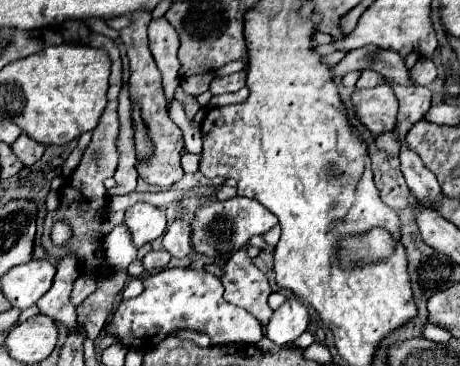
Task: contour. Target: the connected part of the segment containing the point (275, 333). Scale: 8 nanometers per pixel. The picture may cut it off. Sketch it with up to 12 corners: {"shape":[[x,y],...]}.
{"shape":[[291,298],[273,312],[265,336],[297,340],[309,324],[307,306]]}

